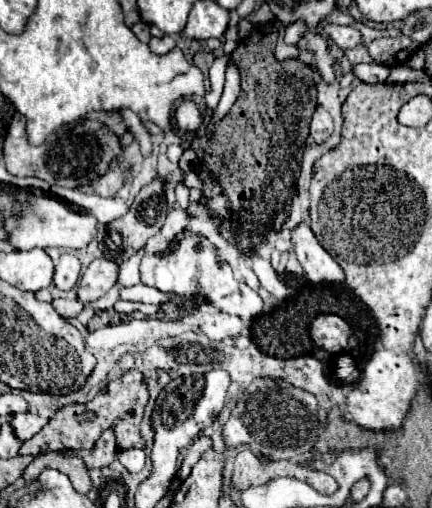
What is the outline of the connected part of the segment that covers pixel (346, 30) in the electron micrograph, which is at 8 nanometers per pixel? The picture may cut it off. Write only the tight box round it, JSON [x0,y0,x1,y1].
[324,24,360,50]

